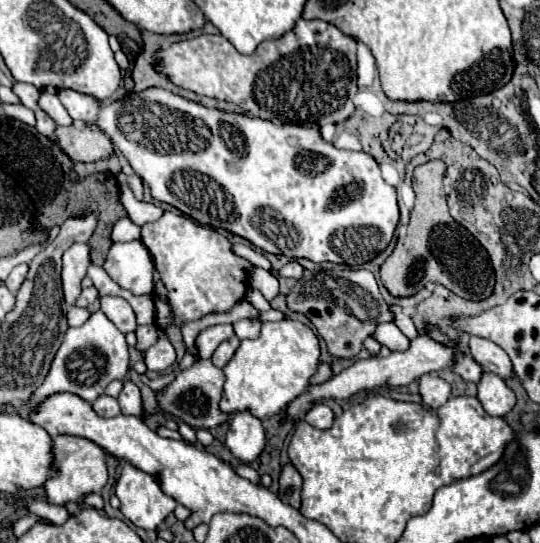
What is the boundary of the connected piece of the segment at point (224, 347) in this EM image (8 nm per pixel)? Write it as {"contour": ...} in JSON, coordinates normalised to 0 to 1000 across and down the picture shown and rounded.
{"contour":[[[431,615],[424,626],[417,626],[417,630],[409,630],[406,634],[406,641],[398,645],[398,652],[394,652],[394,670],[398,674],[406,674],[406,678],[413,678],[413,670],[420,670],[420,663],[428,663],[428,656],[435,652],[435,641],[443,641],[443,622]]]}

